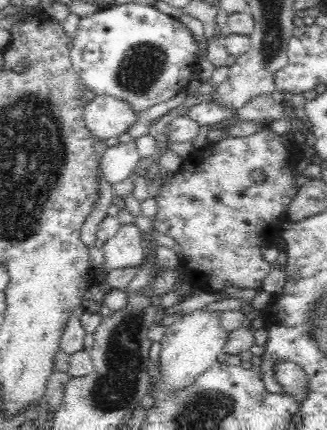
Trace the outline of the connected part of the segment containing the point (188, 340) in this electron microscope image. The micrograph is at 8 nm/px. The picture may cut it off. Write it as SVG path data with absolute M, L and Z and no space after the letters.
M196 309L190 313L183 314L176 322L166 329L162 338L162 349L159 357L162 367L162 389L173 391L185 387L191 383L199 374L208 370L220 354L224 354L223 348L228 342L231 333L222 325L222 311L213 309Z

